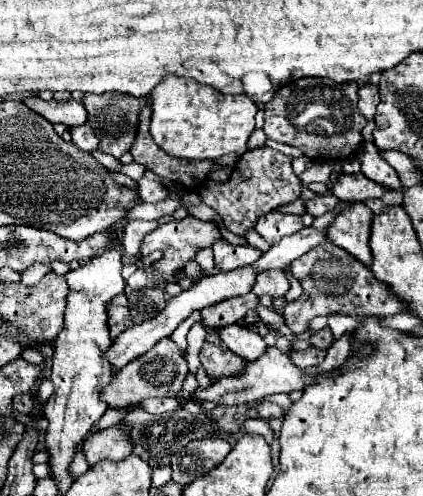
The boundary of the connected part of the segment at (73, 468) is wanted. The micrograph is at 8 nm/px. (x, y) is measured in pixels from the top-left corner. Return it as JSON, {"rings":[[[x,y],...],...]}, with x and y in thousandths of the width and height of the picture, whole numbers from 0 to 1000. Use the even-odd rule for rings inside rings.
{"rings":[[[187,901],[187,905],[177,909],[177,921],[173,921],[168,938],[163,938],[163,954],[168,954],[173,966],[182,966],[182,962],[191,962],[206,946],[210,946],[210,938],[206,938],[206,929],[201,929],[201,921],[196,921],[191,901]]]}

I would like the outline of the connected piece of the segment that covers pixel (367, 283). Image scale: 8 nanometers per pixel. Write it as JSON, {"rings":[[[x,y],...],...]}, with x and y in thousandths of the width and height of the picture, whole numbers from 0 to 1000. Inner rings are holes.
{"rings":[[[771,482],[702,526],[683,534],[688,554],[712,571],[716,595],[674,615],[674,643],[678,659],[707,675],[726,663],[730,647],[749,635],[783,635],[783,631],[816,631],[816,635],[939,635],[962,623],[948,599],[924,591],[924,579],[910,567],[896,567],[872,538],[820,510],[816,502],[797,498]],[[820,546],[820,550],[816,550]]]}

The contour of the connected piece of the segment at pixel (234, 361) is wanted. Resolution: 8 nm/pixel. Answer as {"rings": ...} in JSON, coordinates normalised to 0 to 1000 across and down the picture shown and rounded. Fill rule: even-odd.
{"rings":[[[485,692],[475,704],[475,736],[499,764],[522,764],[565,752],[584,732],[570,720],[556,720],[556,712],[546,712],[527,696]]]}

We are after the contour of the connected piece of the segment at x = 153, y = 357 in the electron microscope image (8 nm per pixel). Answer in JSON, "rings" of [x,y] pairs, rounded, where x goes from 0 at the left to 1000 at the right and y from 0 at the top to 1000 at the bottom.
{"rings":[[[390,679],[338,720],[324,720],[319,728],[300,732],[291,744],[281,744],[281,752],[267,756],[267,768],[243,784],[239,800],[258,821],[319,825],[348,800],[418,800],[442,752],[447,752],[447,744],[442,744],[433,708],[418,700],[418,692],[404,679]]]}

